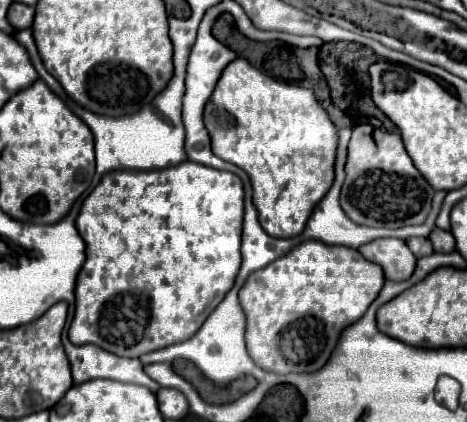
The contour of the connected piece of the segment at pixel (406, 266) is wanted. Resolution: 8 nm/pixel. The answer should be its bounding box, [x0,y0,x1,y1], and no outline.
[360,238,416,282]

